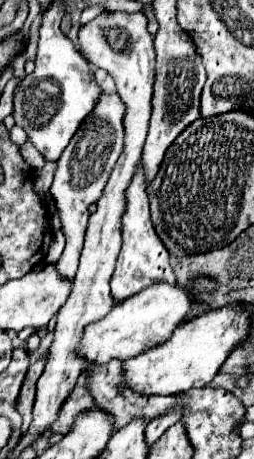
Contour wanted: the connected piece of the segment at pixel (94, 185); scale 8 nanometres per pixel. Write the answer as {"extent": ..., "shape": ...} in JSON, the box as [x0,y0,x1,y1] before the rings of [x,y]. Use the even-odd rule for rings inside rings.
{"extent":[51,92,125,282],"shape":[[[101,92],[99,102],[91,110],[91,114],[81,122],[69,146],[57,160],[55,178],[51,184],[51,198],[55,202],[55,208],[61,220],[61,230],[65,234],[65,250],[57,260],[55,268],[59,270],[59,274],[63,274],[63,278],[71,278],[71,282],[75,280],[77,260],[79,260],[79,254],[83,248],[83,236],[87,230],[87,220],[89,220],[87,208],[93,202],[97,202],[99,194],[107,184],[109,172],[115,166],[119,152],[123,150],[123,112],[125,112],[125,106],[117,94]]]}

